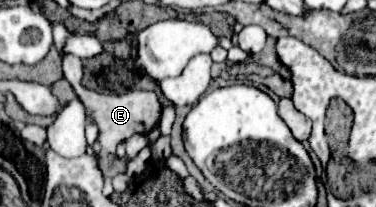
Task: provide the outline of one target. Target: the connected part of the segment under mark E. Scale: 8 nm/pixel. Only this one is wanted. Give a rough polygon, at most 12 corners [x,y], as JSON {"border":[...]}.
{"border":[[83,60],[63,74],[95,114],[99,144],[113,154],[133,134],[159,126],[155,92],[99,94],[83,86]]}

